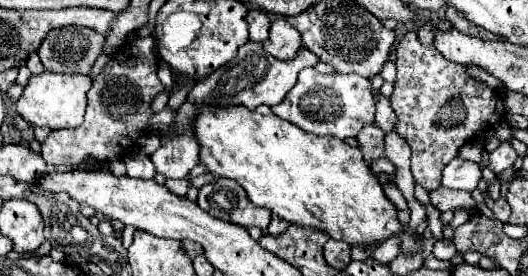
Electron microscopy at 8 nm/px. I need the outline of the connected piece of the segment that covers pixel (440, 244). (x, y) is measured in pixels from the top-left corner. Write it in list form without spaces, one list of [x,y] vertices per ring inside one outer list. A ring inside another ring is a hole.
[[[443,238],[443,240],[437,240],[433,246],[433,256],[439,260],[451,260],[455,254],[457,254],[457,250],[455,250],[455,244],[451,240]]]

